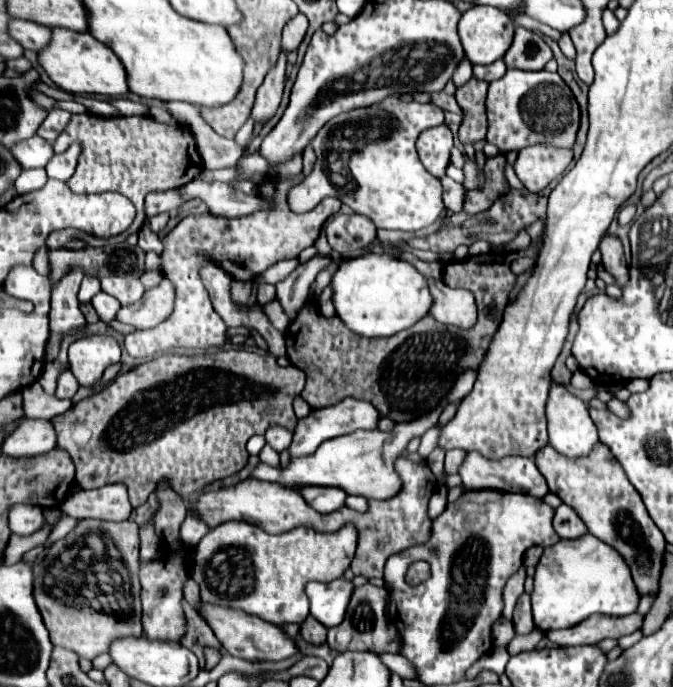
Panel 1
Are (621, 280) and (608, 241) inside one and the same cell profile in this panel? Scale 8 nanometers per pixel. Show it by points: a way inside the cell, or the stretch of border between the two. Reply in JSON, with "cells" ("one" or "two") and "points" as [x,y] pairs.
{"cells":"one","points":[[614,261]]}

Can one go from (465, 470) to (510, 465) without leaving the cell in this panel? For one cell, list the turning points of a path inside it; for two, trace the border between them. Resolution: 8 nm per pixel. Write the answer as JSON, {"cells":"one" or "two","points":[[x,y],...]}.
{"cells":"one","points":[[487,470]]}

